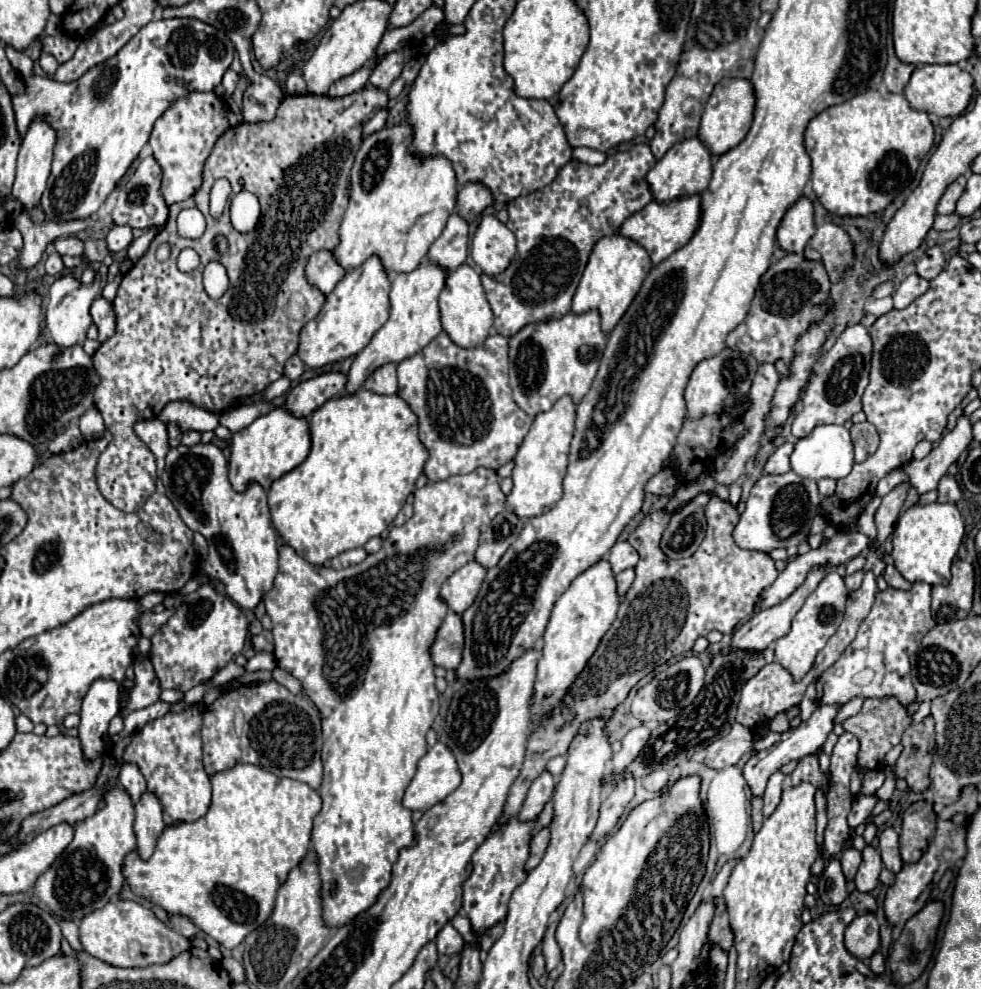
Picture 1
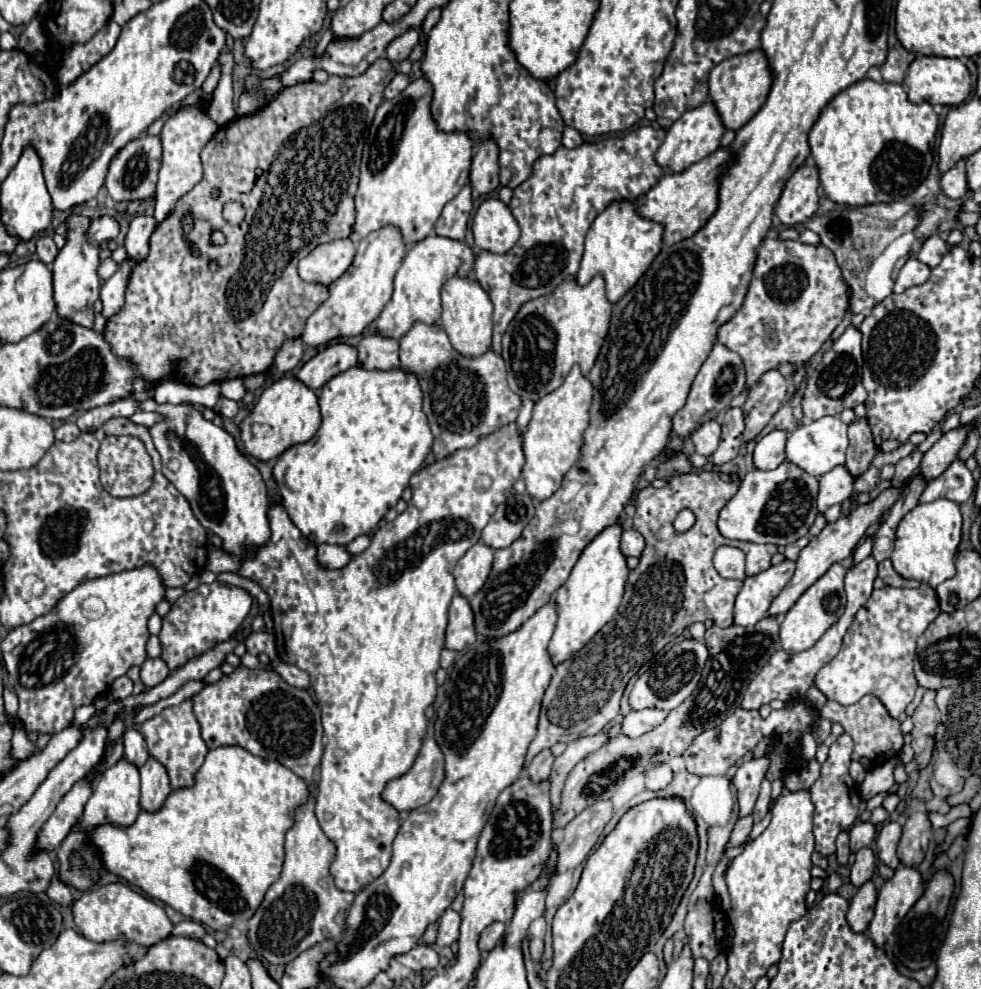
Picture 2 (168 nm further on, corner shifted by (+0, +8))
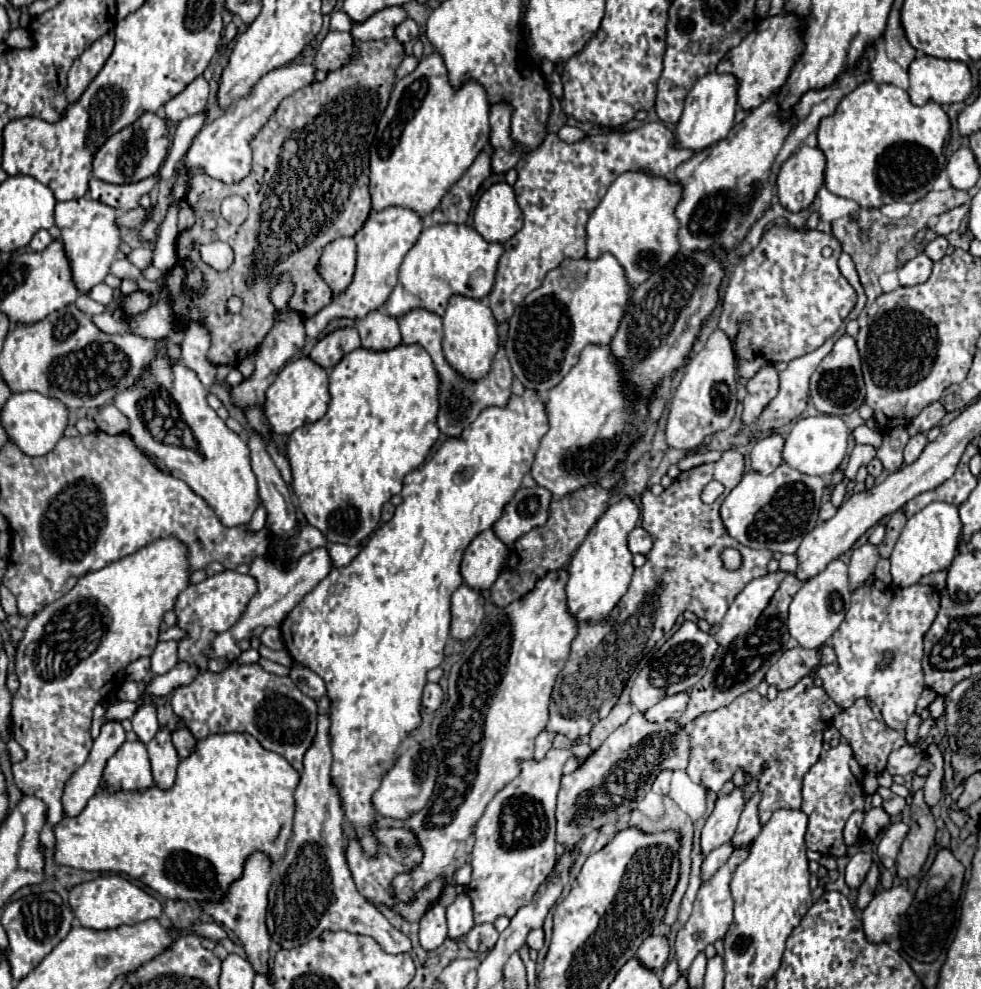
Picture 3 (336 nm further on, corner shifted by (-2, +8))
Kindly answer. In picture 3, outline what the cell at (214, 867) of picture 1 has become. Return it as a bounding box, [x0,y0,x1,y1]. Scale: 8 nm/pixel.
[53,732,299,900]

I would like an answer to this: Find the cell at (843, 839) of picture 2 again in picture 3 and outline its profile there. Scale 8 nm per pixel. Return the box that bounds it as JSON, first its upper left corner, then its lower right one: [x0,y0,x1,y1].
[845,810,865,846]

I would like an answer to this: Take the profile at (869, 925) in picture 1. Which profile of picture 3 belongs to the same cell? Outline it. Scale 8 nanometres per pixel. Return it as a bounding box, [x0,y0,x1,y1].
[857,864,879,910]

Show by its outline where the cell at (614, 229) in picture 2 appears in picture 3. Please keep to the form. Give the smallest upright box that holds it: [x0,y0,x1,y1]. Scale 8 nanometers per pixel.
[587,172,683,286]

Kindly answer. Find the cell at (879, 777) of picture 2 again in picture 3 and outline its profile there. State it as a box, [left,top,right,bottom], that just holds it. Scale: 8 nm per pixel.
[887,744,925,776]

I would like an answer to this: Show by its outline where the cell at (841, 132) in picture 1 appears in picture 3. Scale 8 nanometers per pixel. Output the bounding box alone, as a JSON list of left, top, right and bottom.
[817,80,951,208]

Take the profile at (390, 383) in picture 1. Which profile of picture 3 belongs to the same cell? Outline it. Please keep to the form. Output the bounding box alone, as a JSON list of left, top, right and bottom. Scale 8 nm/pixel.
[357,310,401,350]

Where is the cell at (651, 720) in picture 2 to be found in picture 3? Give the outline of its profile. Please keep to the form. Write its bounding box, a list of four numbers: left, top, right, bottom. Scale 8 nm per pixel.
[645,692,689,722]

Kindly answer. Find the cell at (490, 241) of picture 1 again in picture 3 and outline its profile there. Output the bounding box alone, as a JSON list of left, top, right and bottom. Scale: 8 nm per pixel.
[473,182,523,242]

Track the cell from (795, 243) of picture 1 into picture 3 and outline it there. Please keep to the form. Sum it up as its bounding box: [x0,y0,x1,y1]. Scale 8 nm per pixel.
[777,146,825,212]

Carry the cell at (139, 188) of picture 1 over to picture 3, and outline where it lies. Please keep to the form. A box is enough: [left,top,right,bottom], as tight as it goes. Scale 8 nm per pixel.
[93,112,169,184]

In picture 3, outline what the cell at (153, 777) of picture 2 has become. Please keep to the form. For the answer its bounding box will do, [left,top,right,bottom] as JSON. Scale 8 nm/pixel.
[147,728,179,786]

